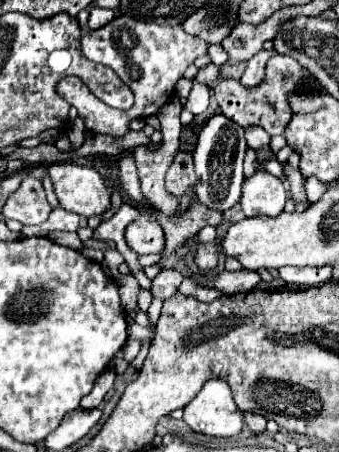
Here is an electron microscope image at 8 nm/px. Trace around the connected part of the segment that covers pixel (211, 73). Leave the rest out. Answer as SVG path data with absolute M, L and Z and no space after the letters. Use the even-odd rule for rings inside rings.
M276 54L268 60L264 80L256 88L244 88L244 84L240 84L238 80L222 76L222 72L216 64L206 64L204 68L200 68L196 74L196 80L200 84L206 84L214 92L214 98L220 104L222 114L226 118L234 120L236 124L240 124L244 128L258 124L270 136L282 134L284 128L288 126L288 120L292 120L292 108L288 104L288 98L292 94L302 94L304 88L310 88L314 92L322 90L320 82L314 76L310 76L310 72L300 62L292 60L290 56L282 56L282 54Z

